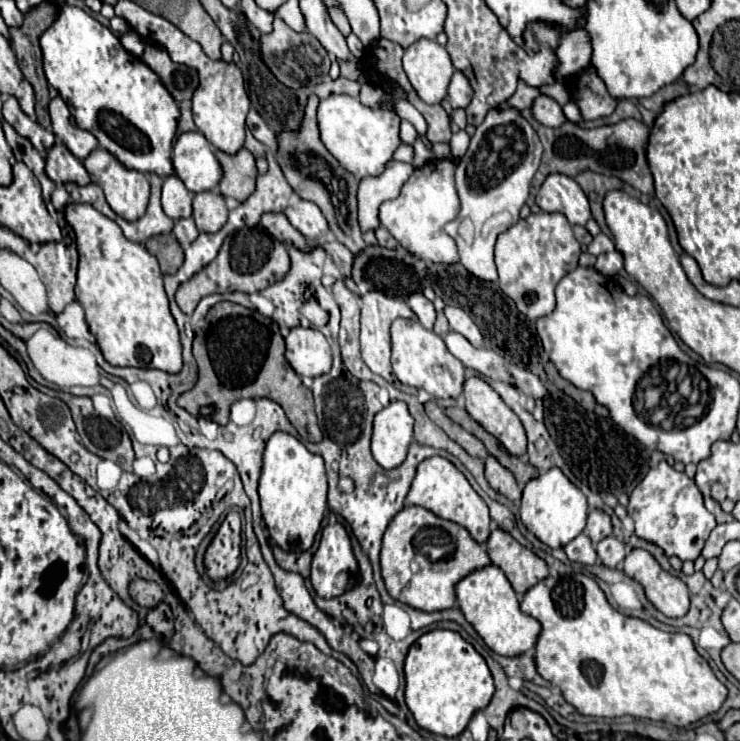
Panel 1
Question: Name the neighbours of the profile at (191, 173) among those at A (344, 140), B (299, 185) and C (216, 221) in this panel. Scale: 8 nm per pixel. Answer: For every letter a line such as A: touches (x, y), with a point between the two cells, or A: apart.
A: apart
B: apart
C: touches (205, 190)

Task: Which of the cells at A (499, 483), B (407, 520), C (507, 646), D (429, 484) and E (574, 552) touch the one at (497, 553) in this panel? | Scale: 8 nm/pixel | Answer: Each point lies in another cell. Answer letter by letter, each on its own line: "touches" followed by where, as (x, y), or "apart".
A: apart
B: touches (487, 554)
C: touches (506, 579)
D: touches (488, 535)
E: apart

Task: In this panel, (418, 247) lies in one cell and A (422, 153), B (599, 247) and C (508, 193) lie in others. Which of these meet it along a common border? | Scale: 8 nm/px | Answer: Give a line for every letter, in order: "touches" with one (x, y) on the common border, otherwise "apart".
A: touches (425, 163)
B: apart
C: touches (456, 216)

